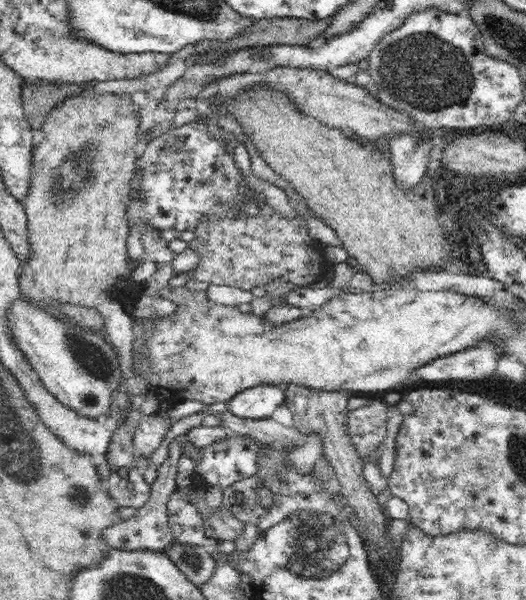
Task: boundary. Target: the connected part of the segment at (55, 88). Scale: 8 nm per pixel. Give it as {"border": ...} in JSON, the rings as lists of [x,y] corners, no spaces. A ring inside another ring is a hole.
{"border":[[[16,72],[22,91],[22,105],[32,128],[39,128],[47,113],[69,96],[89,90],[101,81],[49,81],[21,76]]]}

